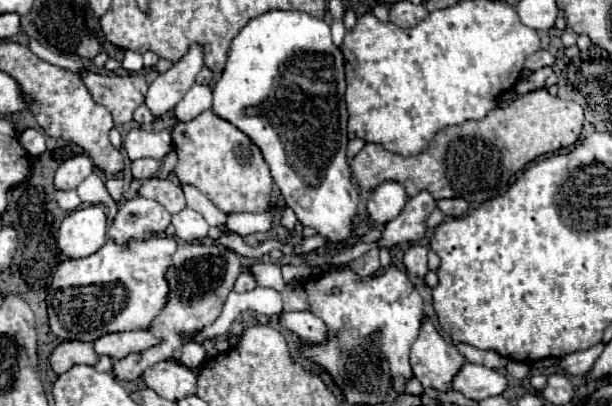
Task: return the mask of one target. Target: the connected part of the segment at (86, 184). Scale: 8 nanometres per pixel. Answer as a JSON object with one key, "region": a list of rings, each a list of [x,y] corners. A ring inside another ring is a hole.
{"region":[[[96,173],[88,175],[88,177],[78,185],[76,193],[78,193],[78,197],[80,197],[84,203],[104,203],[104,205],[108,205],[108,207],[114,205],[110,193],[106,191],[104,181],[102,181],[100,175],[96,175]]]}

